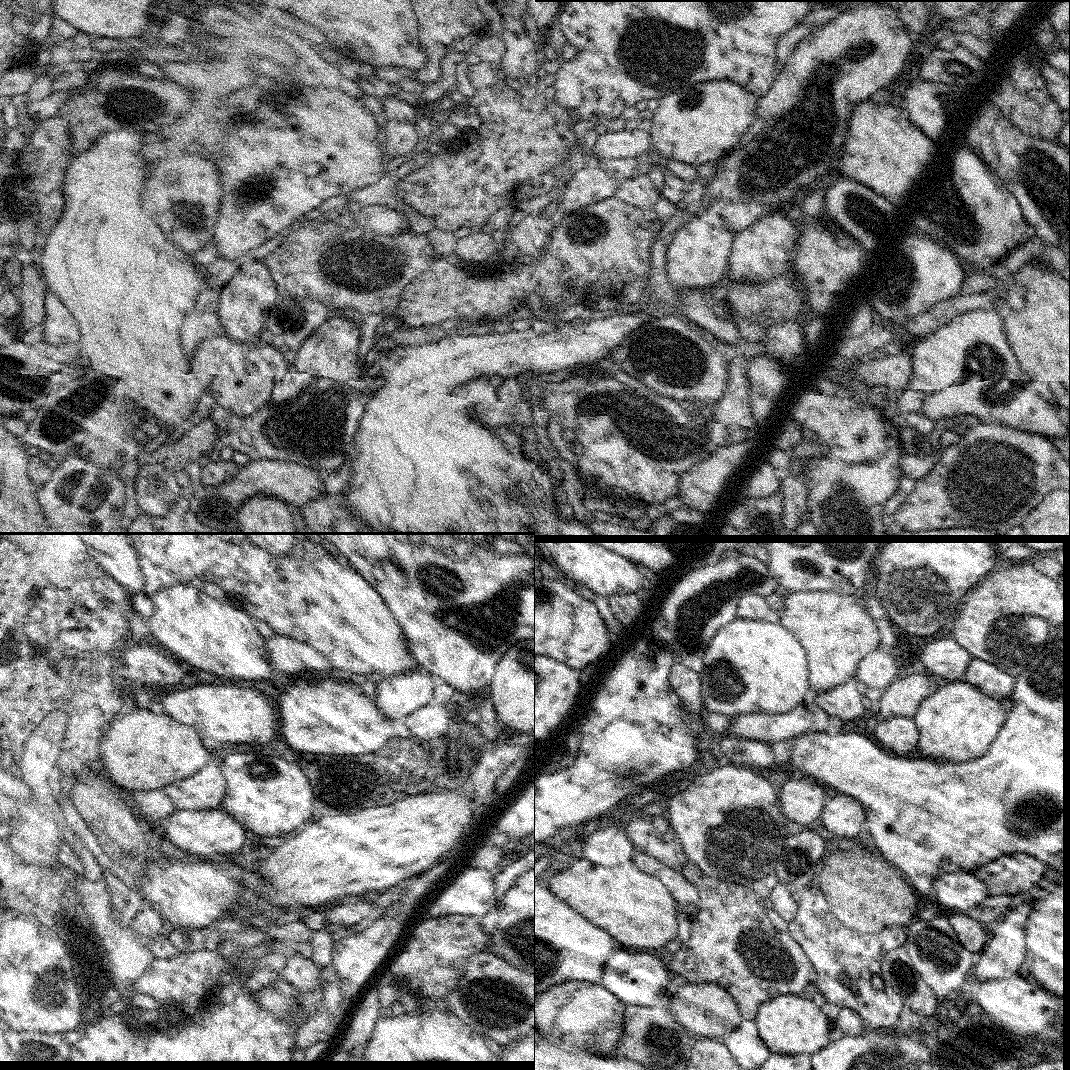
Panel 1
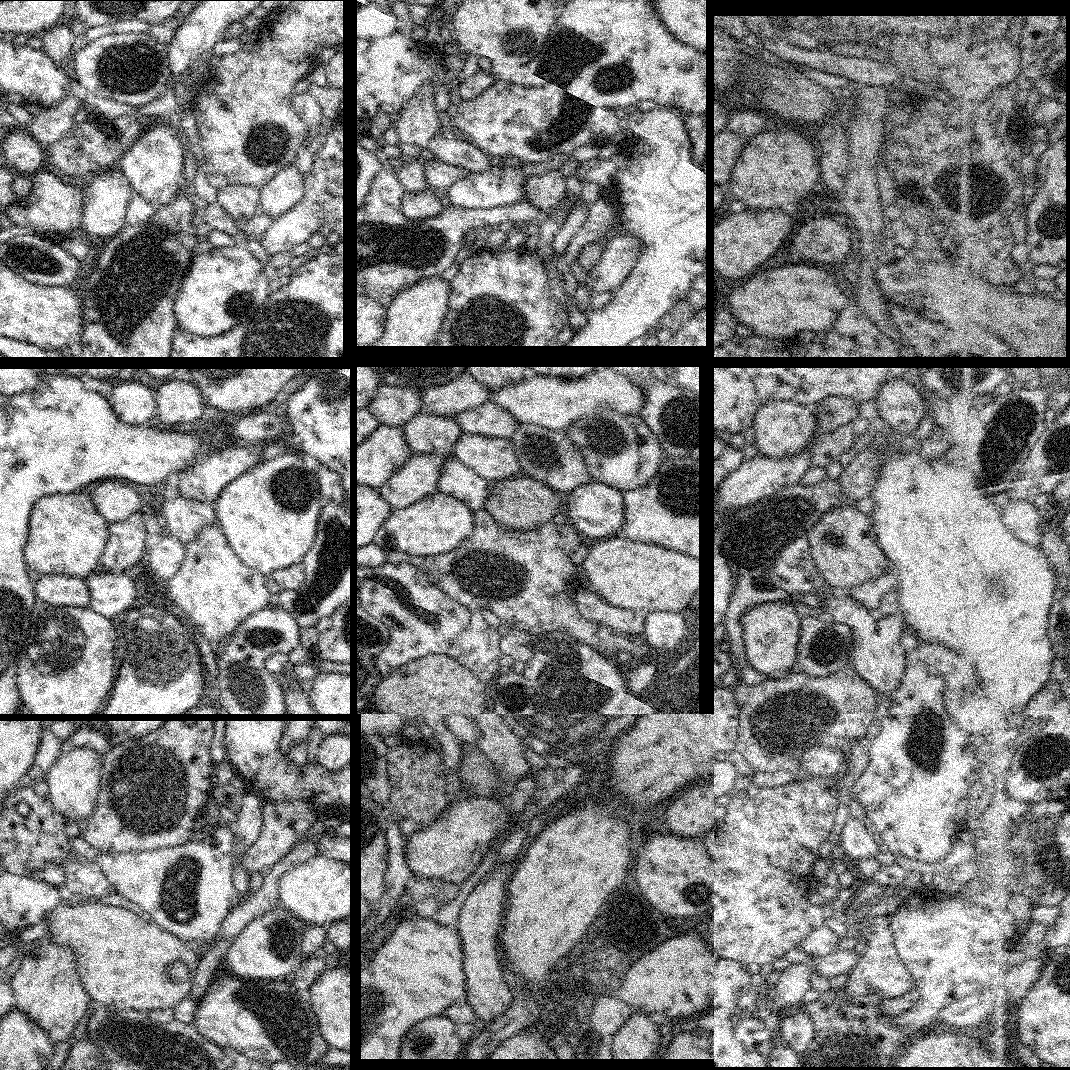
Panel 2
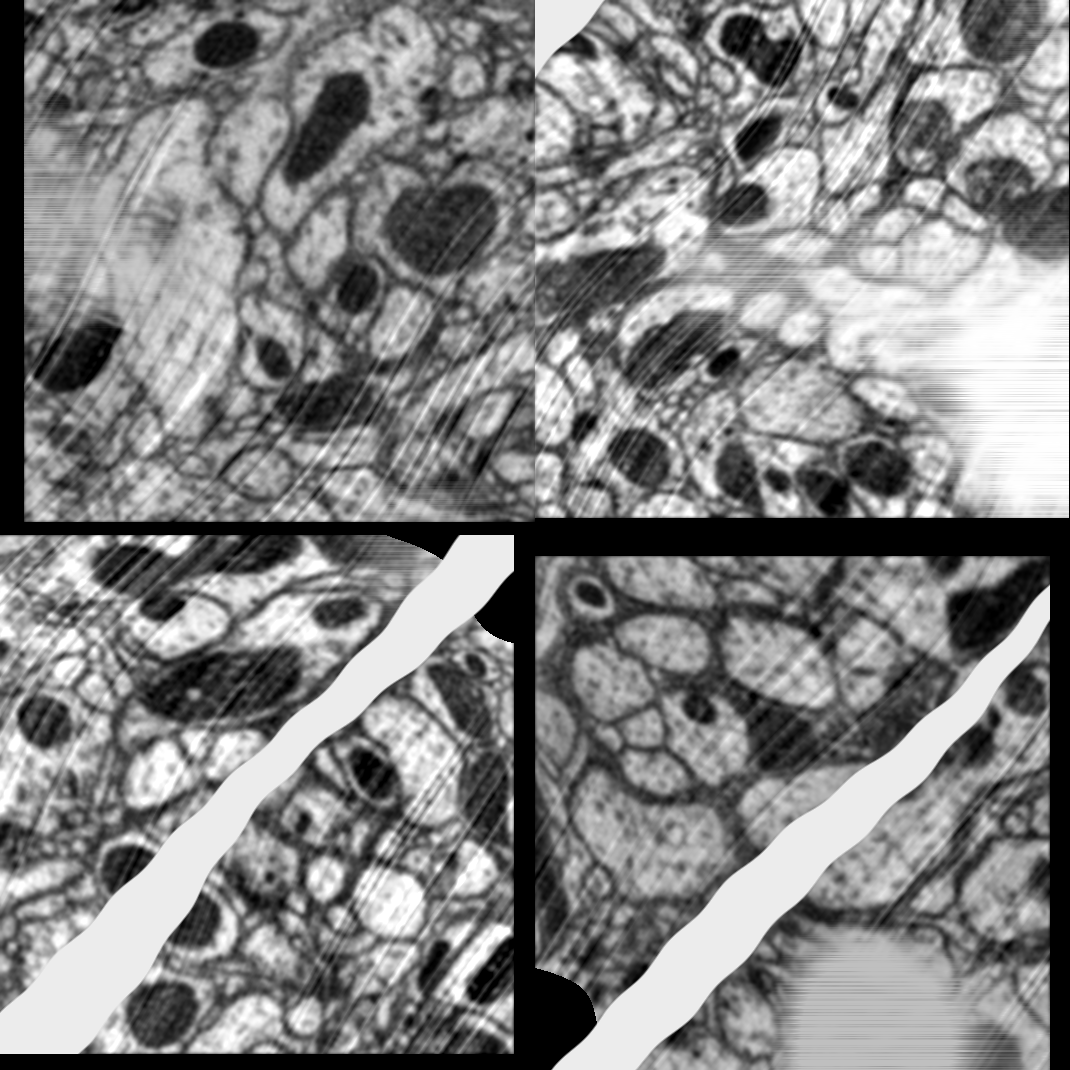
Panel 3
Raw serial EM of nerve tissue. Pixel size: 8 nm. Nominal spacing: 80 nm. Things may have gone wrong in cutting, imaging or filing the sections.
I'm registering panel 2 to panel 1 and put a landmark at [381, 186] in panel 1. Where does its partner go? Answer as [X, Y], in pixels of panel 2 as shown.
[838, 791]

